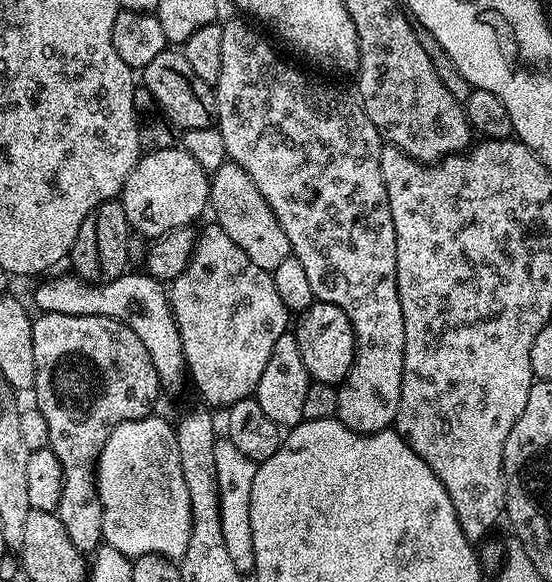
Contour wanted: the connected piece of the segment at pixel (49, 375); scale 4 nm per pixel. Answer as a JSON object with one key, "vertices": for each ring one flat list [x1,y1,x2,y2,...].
{"vertices":[[43,312,33,317,32,354,36,354,36,382,32,389,33,403,48,422,48,447,60,458,62,497,56,515,64,522,72,546,83,554,92,554,102,539,102,507,98,501,96,465,100,450,112,430,129,420,139,420,155,411,160,385,156,366,144,350,144,342,119,320,103,316,69,316]]}

